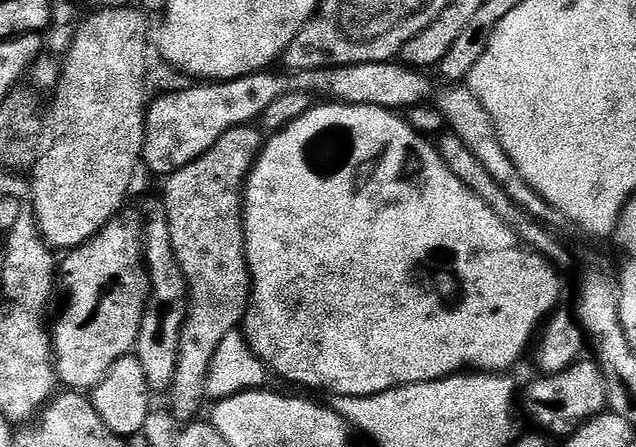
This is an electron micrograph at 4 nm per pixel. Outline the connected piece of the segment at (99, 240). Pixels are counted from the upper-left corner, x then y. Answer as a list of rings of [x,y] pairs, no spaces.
[[[121,221],[108,222],[96,236],[68,251],[59,262],[59,282],[63,290],[65,286],[69,299],[57,327],[52,327],[51,341],[60,385],[73,392],[92,391],[107,376],[111,364],[125,354],[134,353],[137,345],[141,317],[149,300],[149,280],[145,272],[142,231],[133,222]]]

